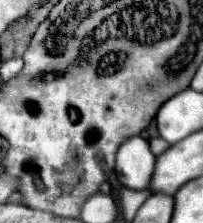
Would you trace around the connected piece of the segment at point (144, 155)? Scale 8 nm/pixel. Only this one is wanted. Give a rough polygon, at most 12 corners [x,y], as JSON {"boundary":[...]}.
{"boundary":[[140,135],[116,151],[116,179],[146,189],[154,155]]}

